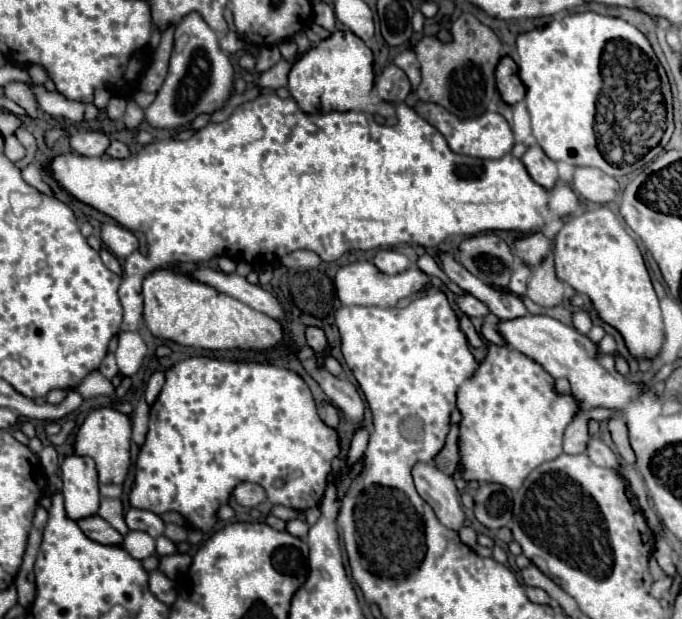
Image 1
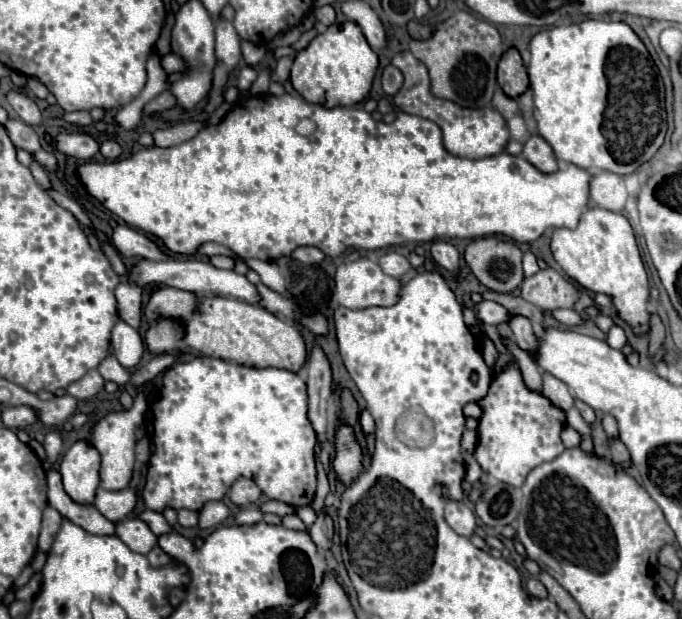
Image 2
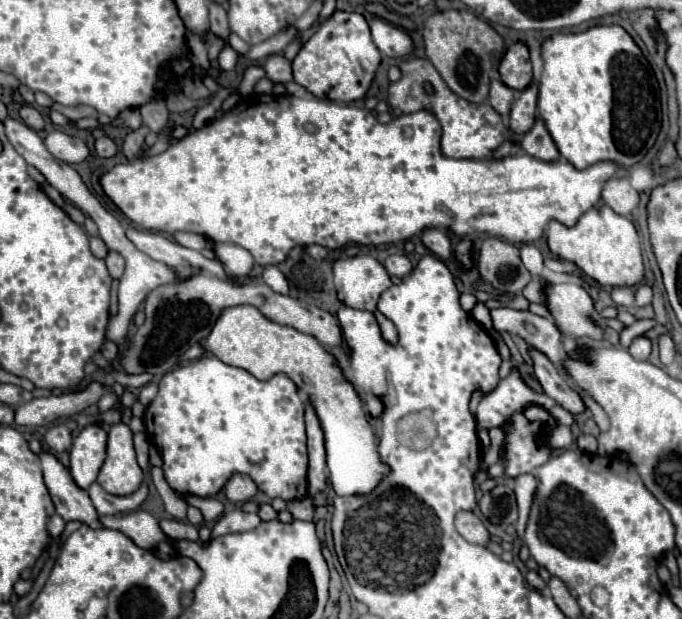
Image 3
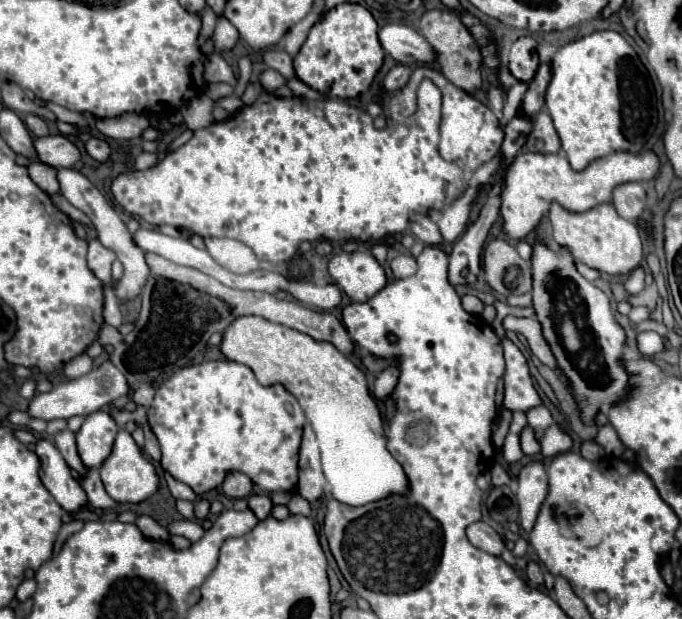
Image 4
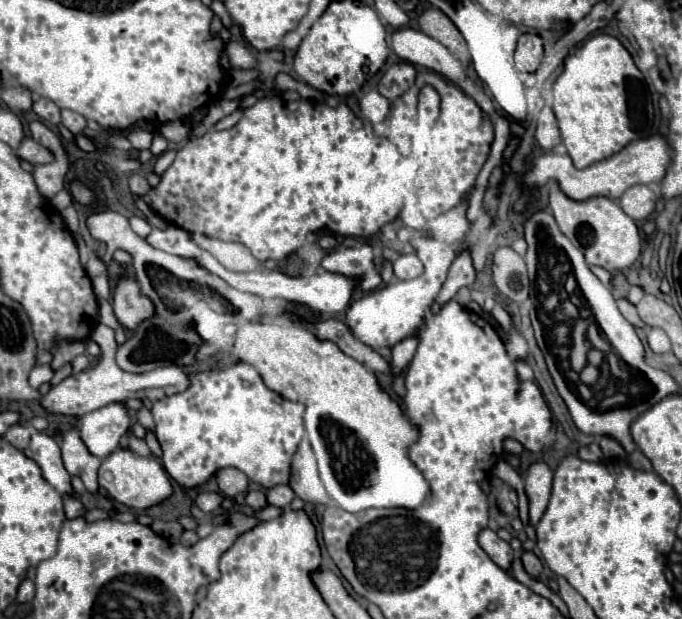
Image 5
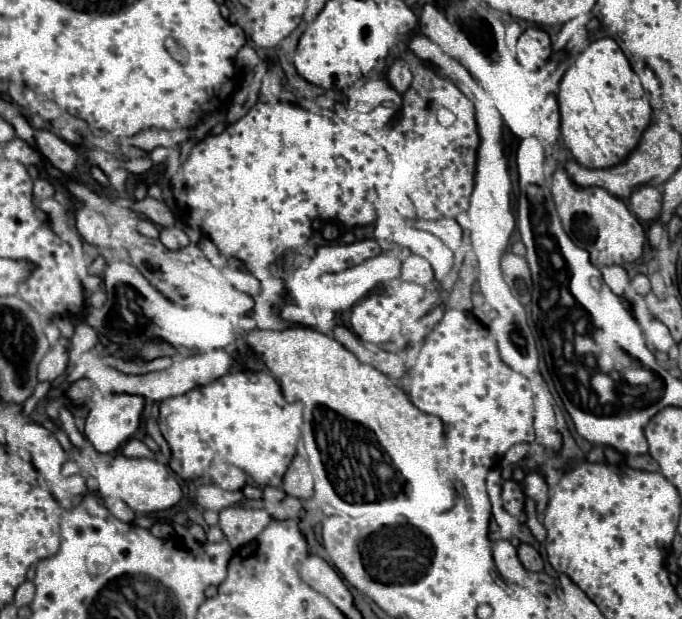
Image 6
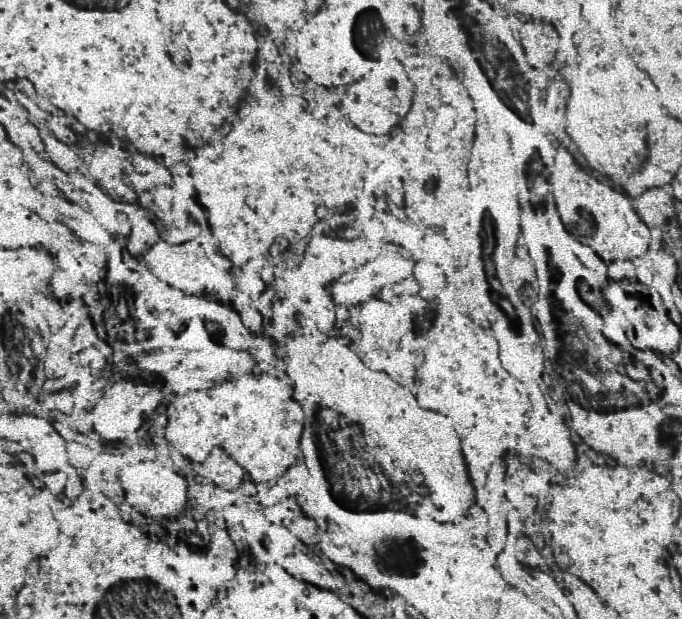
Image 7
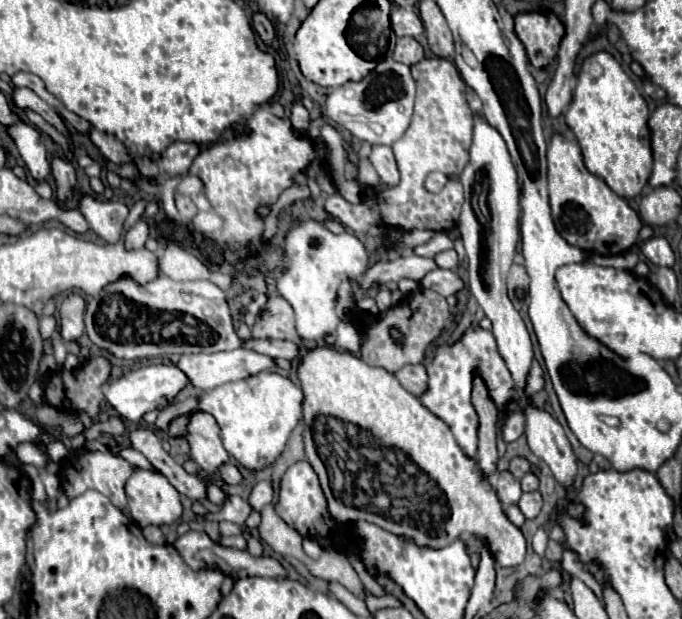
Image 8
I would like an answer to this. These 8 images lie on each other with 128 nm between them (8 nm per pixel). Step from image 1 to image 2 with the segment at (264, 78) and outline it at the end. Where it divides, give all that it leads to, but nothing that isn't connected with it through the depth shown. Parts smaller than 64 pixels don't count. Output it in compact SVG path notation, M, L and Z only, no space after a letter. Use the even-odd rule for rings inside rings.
M292 56L280 58L280 60L276 62L276 68L274 68L274 72L272 72L272 82L280 82L280 84L284 84L284 82L288 80L290 66L292 66Z

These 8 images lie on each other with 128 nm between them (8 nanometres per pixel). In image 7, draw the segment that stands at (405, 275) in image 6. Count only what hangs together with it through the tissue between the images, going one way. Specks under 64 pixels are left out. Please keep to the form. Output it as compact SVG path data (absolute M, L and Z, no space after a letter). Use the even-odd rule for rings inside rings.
M416 262L414 270L412 270L412 278L422 288L430 288L430 290L438 290L438 288L448 284L442 270L438 266L434 266L434 264L428 264L428 262Z

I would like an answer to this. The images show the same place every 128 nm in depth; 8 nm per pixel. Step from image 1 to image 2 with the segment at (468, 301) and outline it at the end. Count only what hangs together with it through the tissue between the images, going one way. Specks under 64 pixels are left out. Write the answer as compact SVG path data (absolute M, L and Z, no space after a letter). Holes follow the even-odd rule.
M482 300L478 304L474 304L474 316L478 322L484 322L484 324L500 324L500 322L508 322L510 320L510 312L506 308L502 308L500 304L496 302L490 302L490 300Z

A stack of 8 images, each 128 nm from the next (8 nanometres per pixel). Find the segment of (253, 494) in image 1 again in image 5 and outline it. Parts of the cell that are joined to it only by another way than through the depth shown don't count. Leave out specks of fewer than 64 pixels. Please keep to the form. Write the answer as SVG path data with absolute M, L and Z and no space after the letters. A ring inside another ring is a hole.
M224 468L224 470L216 472L216 480L218 480L220 490L226 496L244 494L248 490L248 476L244 476L244 472L240 472L236 468Z

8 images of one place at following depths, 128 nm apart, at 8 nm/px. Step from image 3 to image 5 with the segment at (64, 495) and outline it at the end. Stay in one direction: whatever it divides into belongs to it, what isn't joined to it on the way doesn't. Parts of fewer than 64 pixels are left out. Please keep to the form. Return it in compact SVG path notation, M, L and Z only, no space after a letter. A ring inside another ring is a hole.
M34 432L30 440L32 458L40 464L42 476L48 484L52 484L60 494L72 494L70 474L66 472L62 458L60 458L60 446L44 432Z

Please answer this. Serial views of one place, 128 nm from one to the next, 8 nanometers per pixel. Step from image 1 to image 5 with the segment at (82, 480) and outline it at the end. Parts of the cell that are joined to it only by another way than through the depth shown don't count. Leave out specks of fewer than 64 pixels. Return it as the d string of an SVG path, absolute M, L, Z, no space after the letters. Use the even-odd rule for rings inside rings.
M116 402L86 414L82 418L80 438L92 456L106 458L120 446L120 438L128 432L128 428L128 412L120 402Z

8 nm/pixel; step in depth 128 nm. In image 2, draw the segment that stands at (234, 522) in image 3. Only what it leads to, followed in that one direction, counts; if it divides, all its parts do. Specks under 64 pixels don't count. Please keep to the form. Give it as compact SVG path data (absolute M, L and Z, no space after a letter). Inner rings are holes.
M246 508L236 516L236 524L254 524L262 520L262 512L258 508Z

